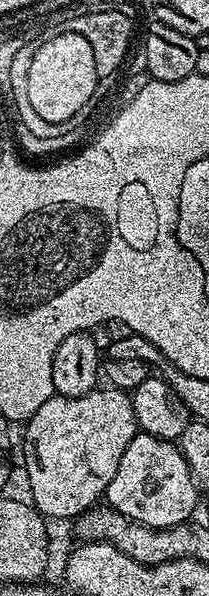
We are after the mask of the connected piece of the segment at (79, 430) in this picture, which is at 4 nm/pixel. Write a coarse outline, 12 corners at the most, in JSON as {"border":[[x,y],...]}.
{"border":[[53,395],[24,428],[52,521],[104,499],[137,435],[130,395]]}

